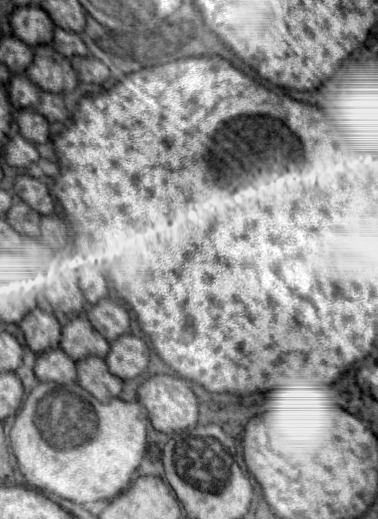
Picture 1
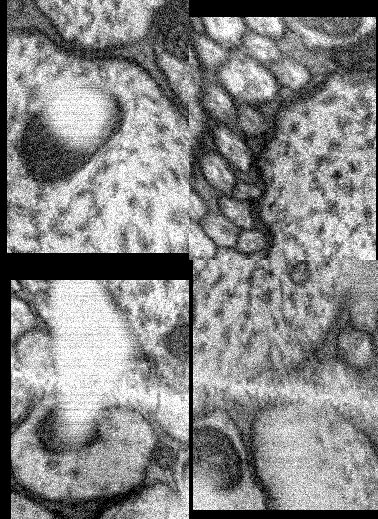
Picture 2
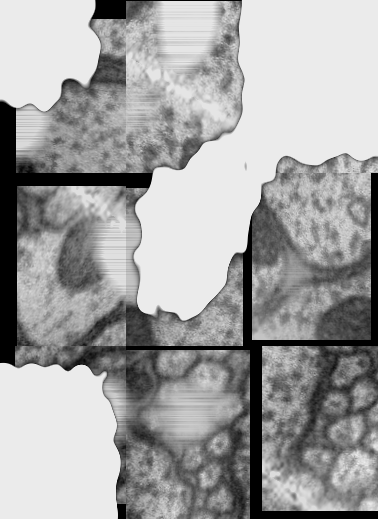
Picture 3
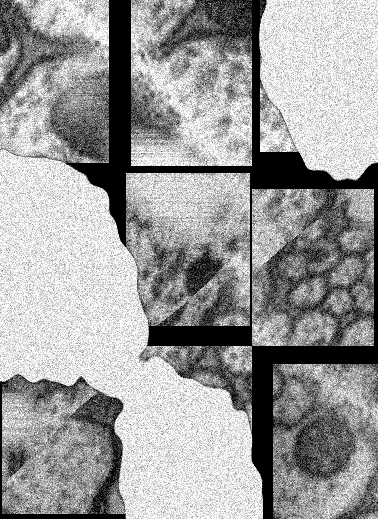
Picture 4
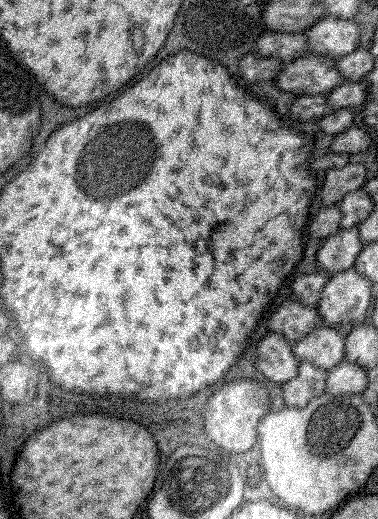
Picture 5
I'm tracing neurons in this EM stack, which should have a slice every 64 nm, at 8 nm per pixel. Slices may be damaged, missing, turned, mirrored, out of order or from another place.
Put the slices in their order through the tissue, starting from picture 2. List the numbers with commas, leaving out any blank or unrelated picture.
2, 4, 1, 3, 5

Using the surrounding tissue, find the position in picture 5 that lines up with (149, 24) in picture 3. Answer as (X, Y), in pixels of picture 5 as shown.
(156, 191)

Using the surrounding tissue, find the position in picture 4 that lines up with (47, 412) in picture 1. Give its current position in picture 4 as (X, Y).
(341, 441)

